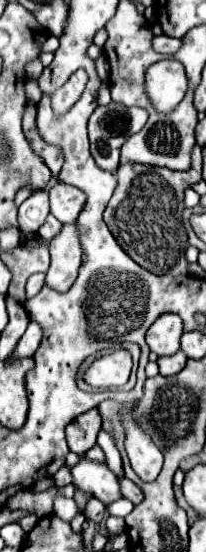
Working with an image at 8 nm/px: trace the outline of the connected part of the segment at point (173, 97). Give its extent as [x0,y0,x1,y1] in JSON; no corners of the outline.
[145,60,187,113]

